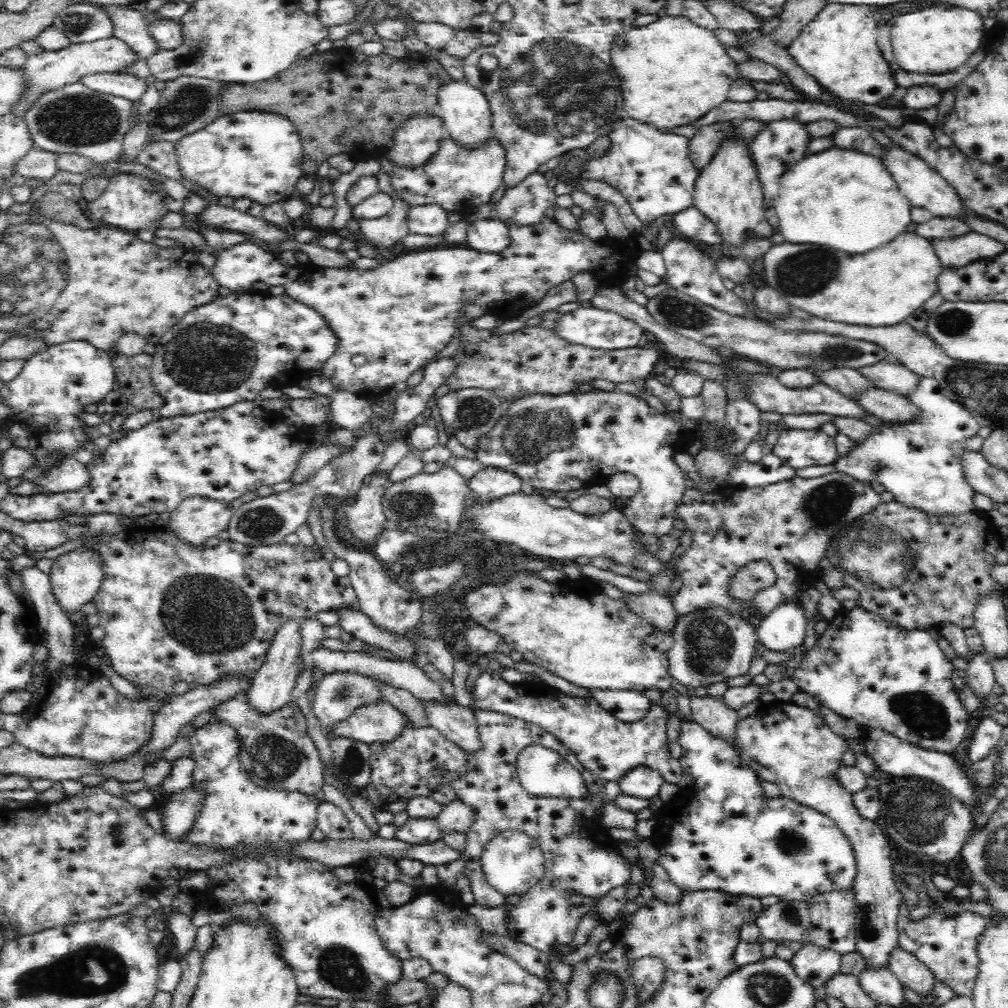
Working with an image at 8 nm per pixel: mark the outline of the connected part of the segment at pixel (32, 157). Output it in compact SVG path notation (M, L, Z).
M33 146L16 164L13 172L24 178L50 180L59 172L56 153Z

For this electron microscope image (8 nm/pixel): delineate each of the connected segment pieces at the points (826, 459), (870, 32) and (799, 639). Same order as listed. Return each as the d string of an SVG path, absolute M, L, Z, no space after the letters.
M781 427L772 453L789 467L824 466L837 458L835 438L821 429L789 429Z
M826 3L789 44L787 51L832 96L842 101L879 104L892 96L898 86L876 45L877 28L876 12L871 6Z
M796 601L786 602L759 620L755 634L766 649L788 653L803 646L806 626L804 609Z

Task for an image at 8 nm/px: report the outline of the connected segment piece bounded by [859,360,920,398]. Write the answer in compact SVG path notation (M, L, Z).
M881 361L872 366L859 369L874 387L895 392L906 398L910 391L917 389L920 376L895 361Z

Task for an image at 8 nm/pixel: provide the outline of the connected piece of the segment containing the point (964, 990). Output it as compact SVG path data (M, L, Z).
M901 903L897 919L899 947L913 954L918 962L923 962L935 978L951 988L955 995L972 997L980 964L980 958L976 953L976 942L990 924L990 919L970 910L947 916L942 906L938 904L934 906L934 912L930 916L912 921L906 904Z

